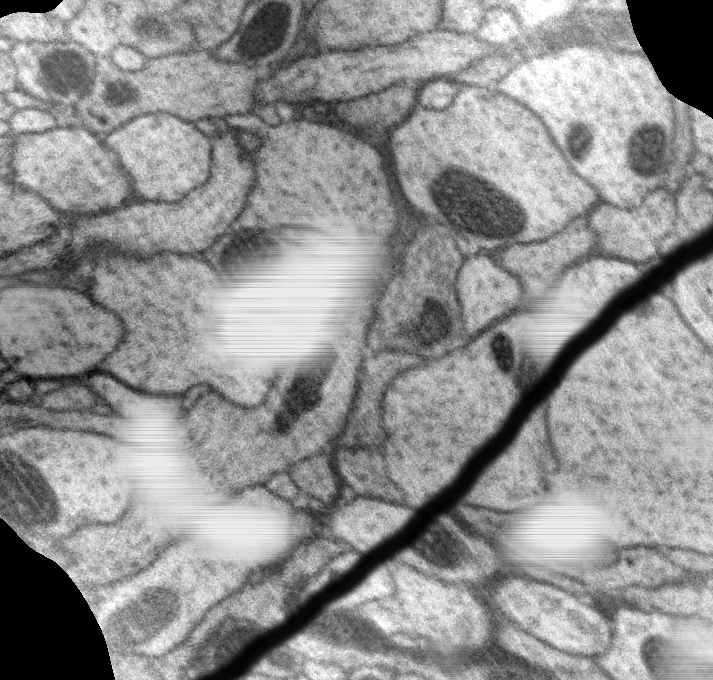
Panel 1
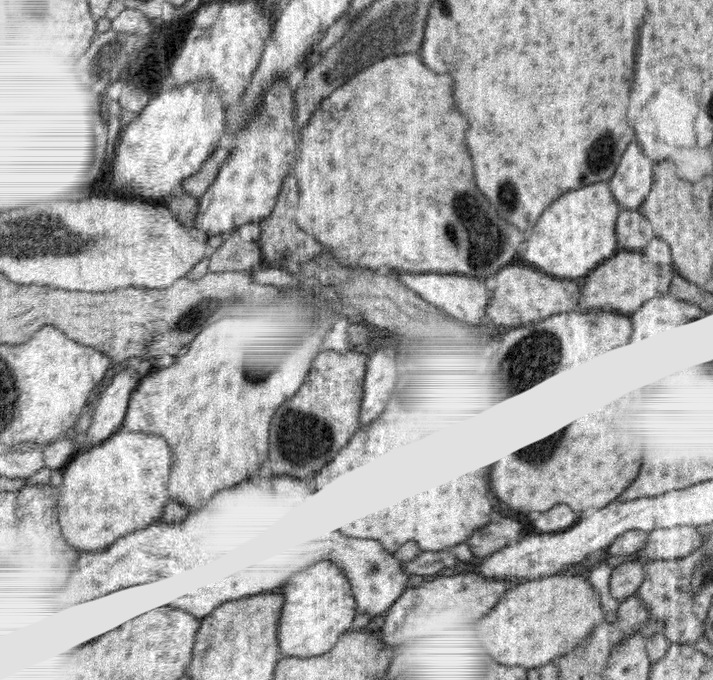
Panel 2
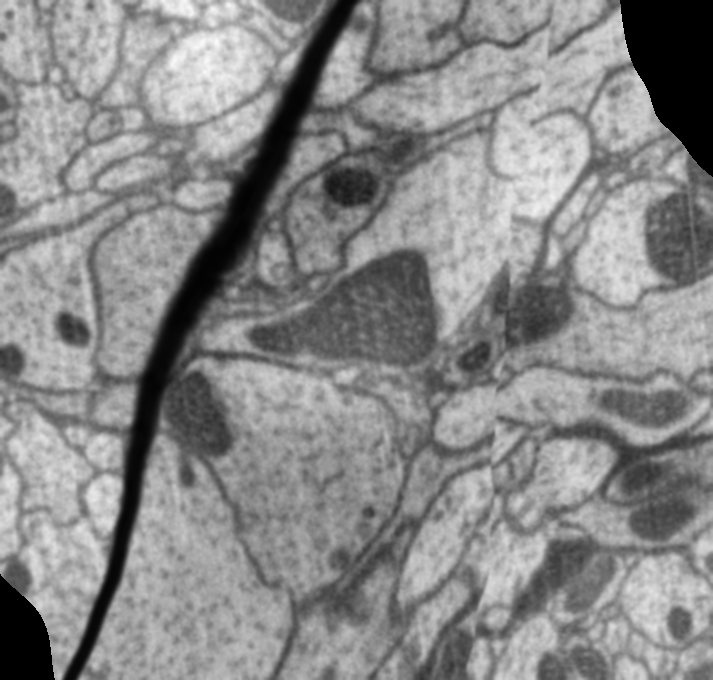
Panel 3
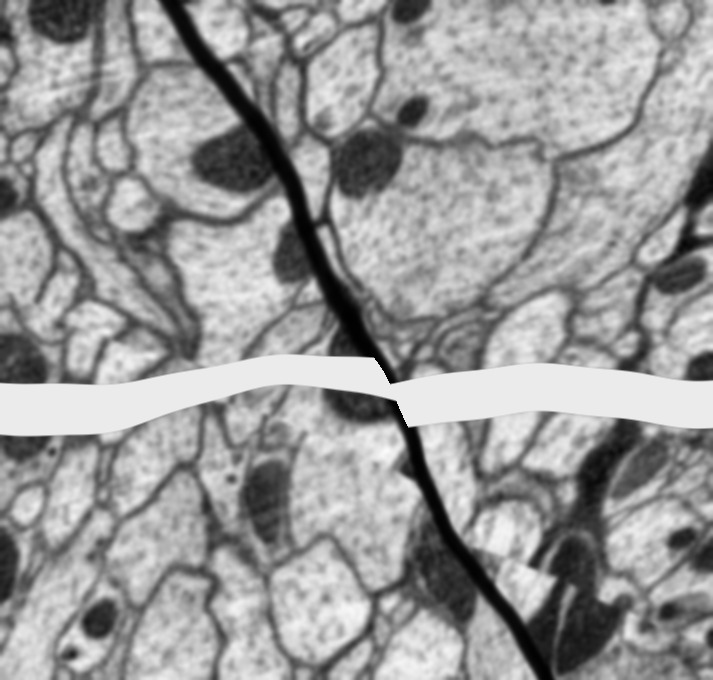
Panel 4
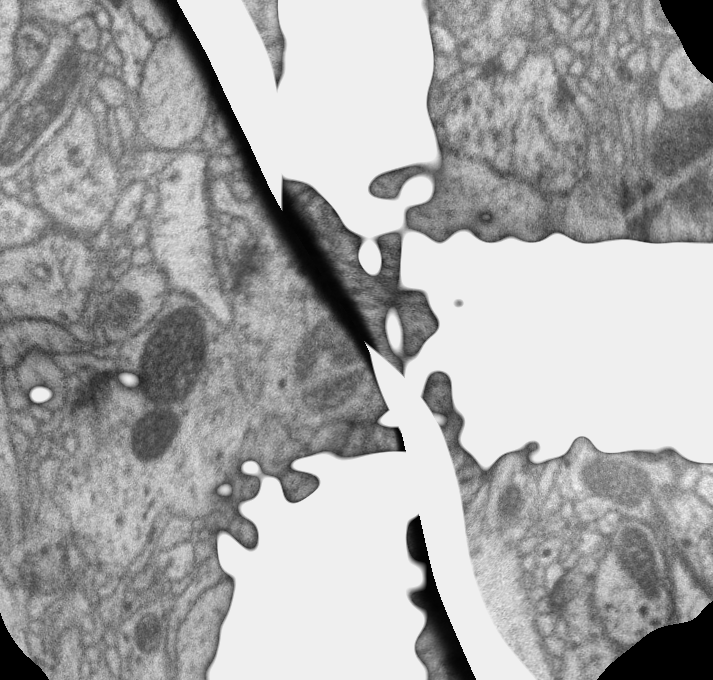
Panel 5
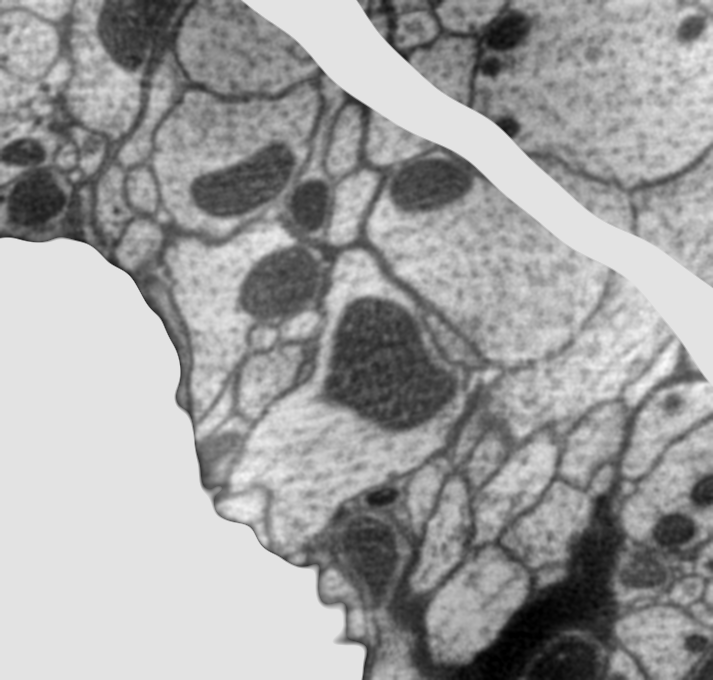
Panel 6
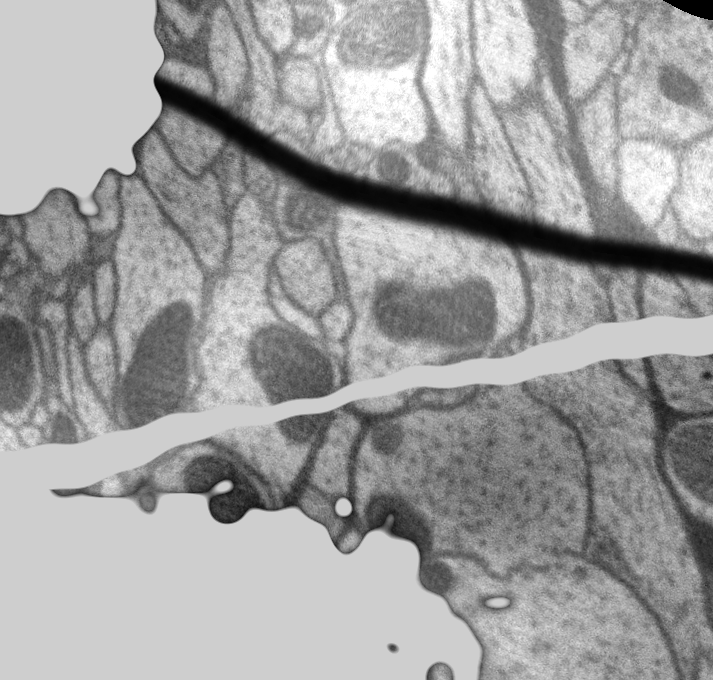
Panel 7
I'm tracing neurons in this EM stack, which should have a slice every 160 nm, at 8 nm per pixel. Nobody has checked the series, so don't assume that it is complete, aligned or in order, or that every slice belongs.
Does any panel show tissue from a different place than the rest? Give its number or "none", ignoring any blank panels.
5

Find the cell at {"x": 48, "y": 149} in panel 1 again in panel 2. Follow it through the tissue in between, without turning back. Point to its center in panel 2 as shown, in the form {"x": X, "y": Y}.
{"x": 235, "y": 649}

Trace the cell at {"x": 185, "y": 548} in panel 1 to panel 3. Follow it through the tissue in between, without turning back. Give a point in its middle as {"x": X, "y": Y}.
{"x": 647, "y": 414}

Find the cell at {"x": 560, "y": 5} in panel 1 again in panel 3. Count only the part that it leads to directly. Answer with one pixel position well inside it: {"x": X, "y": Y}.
{"x": 80, "y": 177}

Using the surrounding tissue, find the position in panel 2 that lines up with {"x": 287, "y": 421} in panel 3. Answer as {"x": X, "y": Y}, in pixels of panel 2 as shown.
{"x": 401, "y": 212}

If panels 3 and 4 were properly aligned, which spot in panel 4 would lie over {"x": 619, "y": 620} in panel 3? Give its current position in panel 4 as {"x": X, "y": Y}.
{"x": 680, "y": 484}

